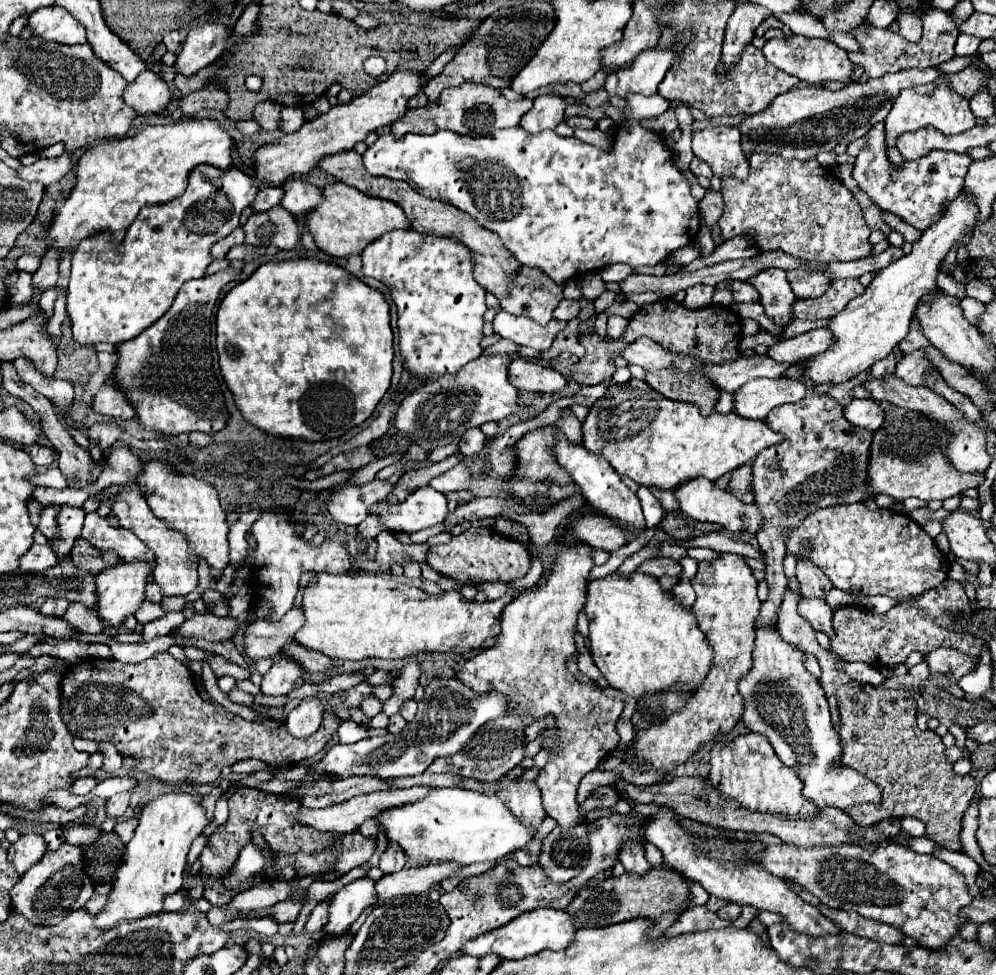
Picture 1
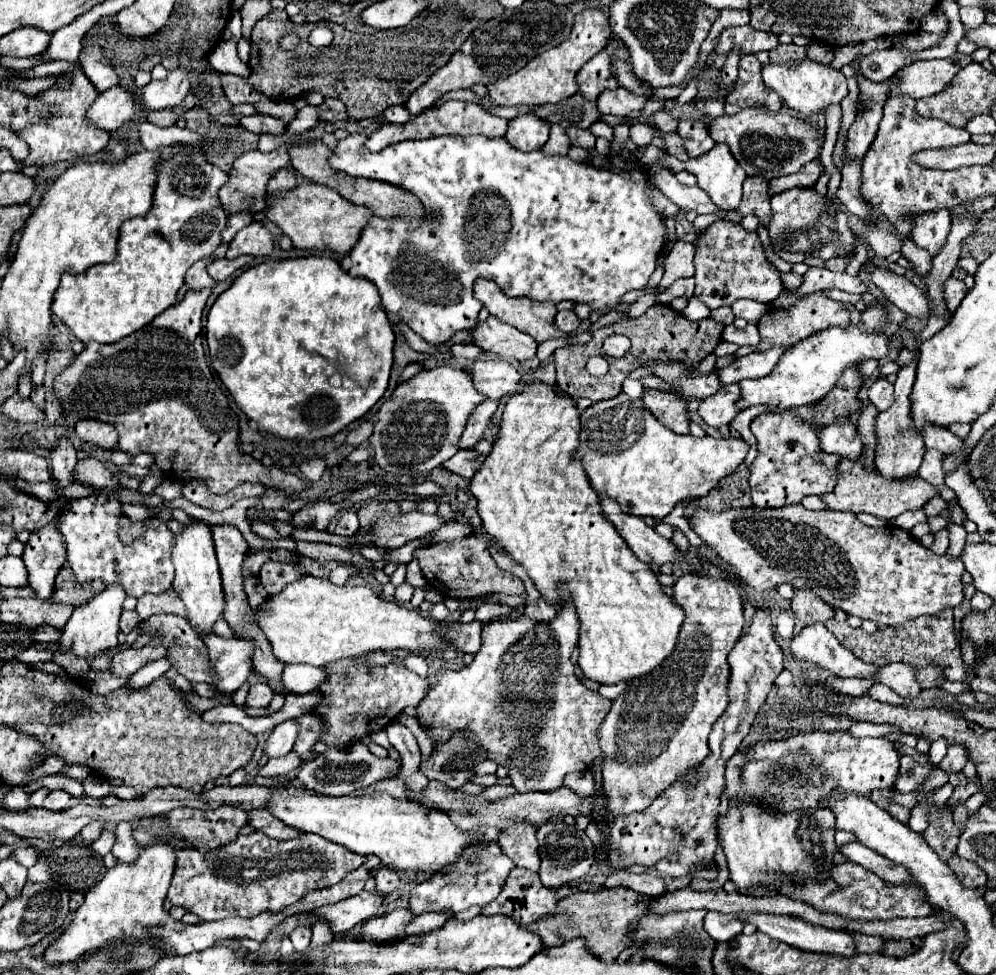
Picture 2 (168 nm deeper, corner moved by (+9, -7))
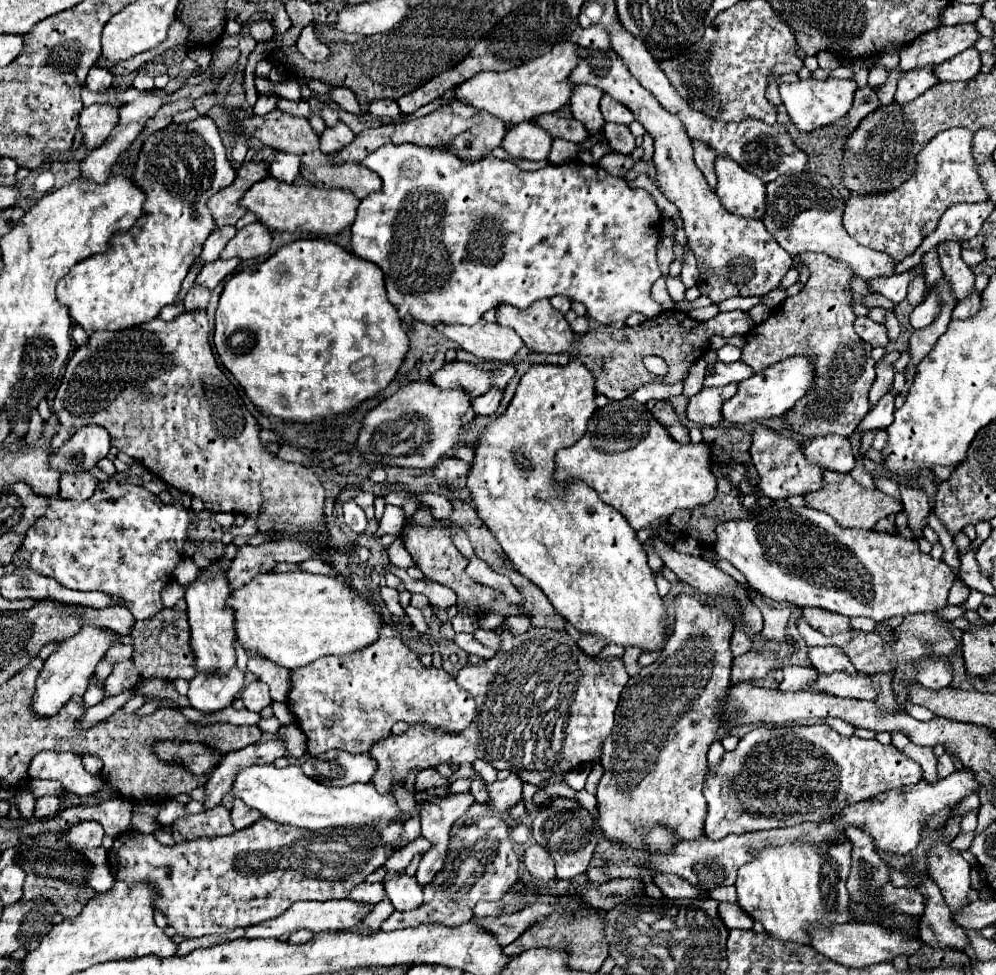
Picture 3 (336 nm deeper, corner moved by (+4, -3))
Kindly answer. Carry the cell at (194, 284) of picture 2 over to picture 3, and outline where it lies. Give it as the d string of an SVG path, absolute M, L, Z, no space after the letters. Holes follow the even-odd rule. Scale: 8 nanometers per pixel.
M192 284L186 298L184 298L184 308L190 310L198 310L198 308L206 308L210 300L210 292L206 292L206 288L202 288L202 284Z

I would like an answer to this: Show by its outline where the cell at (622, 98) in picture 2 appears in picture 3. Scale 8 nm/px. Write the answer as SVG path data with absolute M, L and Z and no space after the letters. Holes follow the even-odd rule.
M602 96L600 100L600 110L606 122L616 122L616 124L630 124L634 120L634 114L630 112L630 108L626 108L624 104L618 104L612 96Z

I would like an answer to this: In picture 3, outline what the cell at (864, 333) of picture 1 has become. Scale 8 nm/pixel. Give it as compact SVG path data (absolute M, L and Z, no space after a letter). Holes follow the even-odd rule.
M790 356L778 364L772 364L770 368L764 368L760 374L754 374L752 378L746 378L738 384L738 392L724 402L722 414L726 420L736 424L748 424L760 418L772 418L782 416L786 410L790 410L814 384L814 364L808 356Z

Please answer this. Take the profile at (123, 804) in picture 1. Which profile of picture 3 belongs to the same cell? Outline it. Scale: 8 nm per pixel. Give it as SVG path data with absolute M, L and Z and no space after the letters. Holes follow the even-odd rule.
M96 820L78 822L76 826L72 826L68 830L68 842L74 848L96 848L96 846L100 846L102 836L104 836L102 824L98 824Z

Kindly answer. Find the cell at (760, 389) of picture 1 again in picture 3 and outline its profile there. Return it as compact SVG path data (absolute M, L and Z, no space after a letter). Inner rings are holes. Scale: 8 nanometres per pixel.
M726 384L720 388L702 388L690 398L686 416L688 420L702 426L718 426L722 422L722 404L736 394L736 384Z

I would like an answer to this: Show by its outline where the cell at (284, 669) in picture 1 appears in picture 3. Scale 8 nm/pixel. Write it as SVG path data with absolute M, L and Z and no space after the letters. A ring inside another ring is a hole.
M256 680L256 682L250 682L244 692L242 692L242 700L246 704L248 710L252 712L260 712L262 708L270 706L272 704L272 698L270 698L270 690L264 682Z

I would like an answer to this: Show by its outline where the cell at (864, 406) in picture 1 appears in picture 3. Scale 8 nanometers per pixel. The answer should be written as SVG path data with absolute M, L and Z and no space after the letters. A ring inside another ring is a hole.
M838 434L810 440L804 446L804 454L808 460L814 460L826 470L850 472L856 466L856 460L850 452L850 440Z

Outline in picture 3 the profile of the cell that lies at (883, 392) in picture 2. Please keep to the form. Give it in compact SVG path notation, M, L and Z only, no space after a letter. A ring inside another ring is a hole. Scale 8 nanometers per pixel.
M884 394L878 404L864 416L864 420L858 426L858 432L872 430L872 428L886 428L892 422L894 416L894 394Z

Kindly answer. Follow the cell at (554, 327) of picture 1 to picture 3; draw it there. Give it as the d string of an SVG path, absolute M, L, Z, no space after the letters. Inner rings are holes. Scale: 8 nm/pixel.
M480 320L478 324L472 326L440 324L436 330L442 332L446 338L458 342L460 348L464 348L466 352L490 362L508 362L524 346L522 338L512 328L500 326L496 322L492 324Z

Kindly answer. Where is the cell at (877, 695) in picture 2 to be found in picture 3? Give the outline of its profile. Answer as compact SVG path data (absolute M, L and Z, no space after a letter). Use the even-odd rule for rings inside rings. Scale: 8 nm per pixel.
M908 700L902 704L904 706L904 710L910 714L910 716L914 716L914 718L918 718L918 720L932 720L936 714L934 712L930 712L928 708L924 708L924 706L916 706L916 704L910 704Z

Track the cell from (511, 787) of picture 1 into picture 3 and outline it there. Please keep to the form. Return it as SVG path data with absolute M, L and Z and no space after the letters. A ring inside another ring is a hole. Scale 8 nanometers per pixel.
M532 844L530 848L526 848L524 864L526 864L530 876L534 876L536 880L548 882L554 878L554 860L540 844Z

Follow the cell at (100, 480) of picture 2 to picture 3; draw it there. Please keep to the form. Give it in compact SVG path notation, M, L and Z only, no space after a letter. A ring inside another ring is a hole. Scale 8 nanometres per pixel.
M64 472L60 480L60 496L72 500L86 500L94 494L98 480L92 472L80 472L78 476Z

